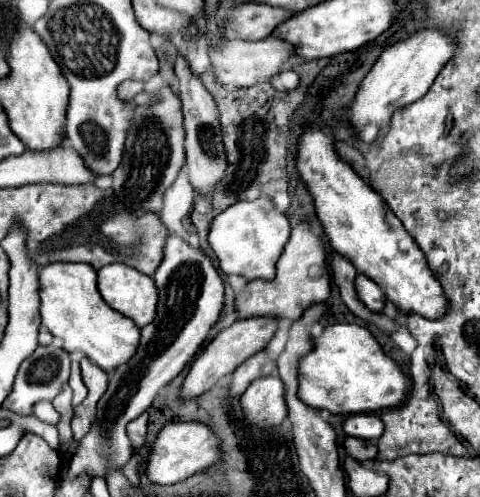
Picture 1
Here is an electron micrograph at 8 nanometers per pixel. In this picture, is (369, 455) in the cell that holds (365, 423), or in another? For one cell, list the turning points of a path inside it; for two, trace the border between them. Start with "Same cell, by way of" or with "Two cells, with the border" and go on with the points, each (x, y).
Two cells, with the border (346, 436), (358, 437), (359, 439), (366, 440), (376, 440)

